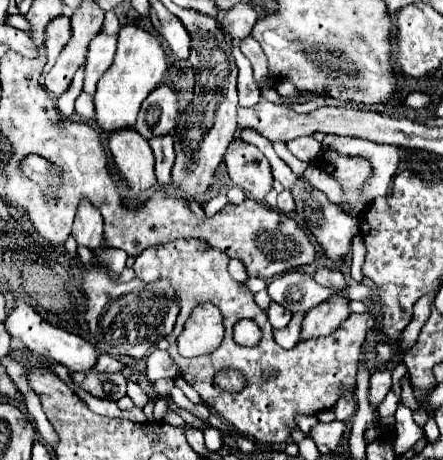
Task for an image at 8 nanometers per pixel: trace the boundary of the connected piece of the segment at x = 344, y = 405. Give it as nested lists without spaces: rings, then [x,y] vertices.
[[[345,392],[337,404],[333,406],[333,412],[337,416],[337,420],[349,420],[355,414],[355,396],[351,392]]]

